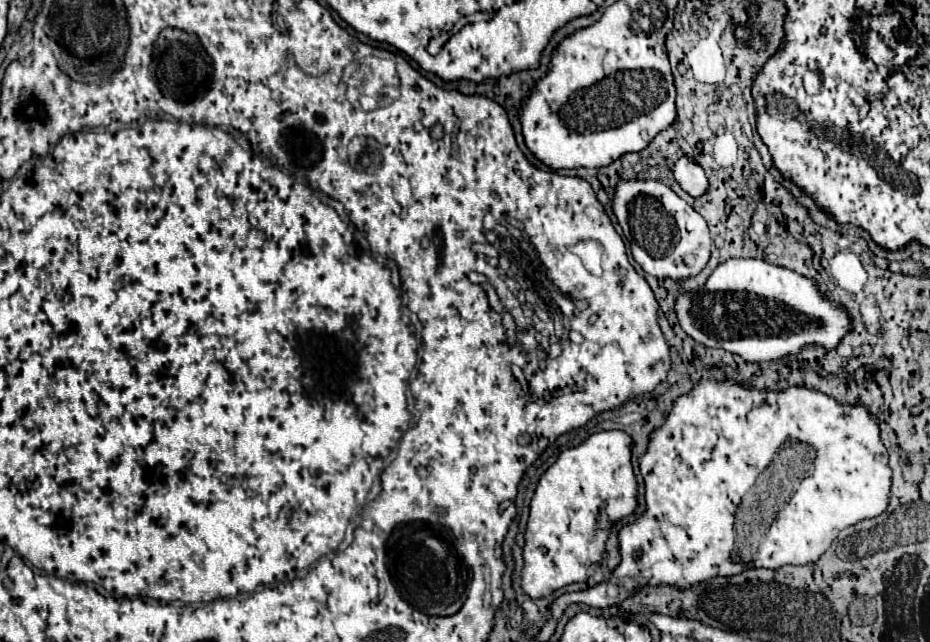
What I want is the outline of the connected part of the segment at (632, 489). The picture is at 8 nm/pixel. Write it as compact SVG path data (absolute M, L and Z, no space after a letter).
M599 432L589 436L577 448L561 452L557 462L541 476L531 500L523 548L525 568L521 574L521 586L531 598L545 598L571 582L587 580L587 568L603 560L611 526L621 518L631 516L637 508L637 480L631 466L631 448L633 438L627 432Z

